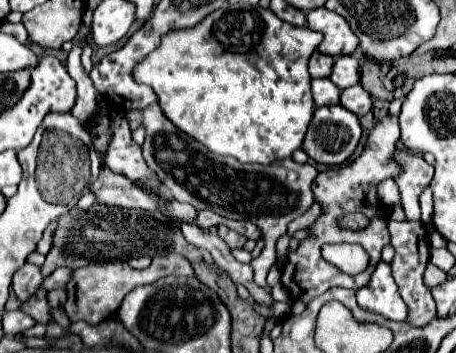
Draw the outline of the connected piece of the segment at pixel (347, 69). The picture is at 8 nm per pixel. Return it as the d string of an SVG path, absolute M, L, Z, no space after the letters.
M348 54L348 56L342 56L342 58L336 58L334 62L334 70L330 74L330 80L340 88L348 88L348 86L354 86L360 82L360 76L362 76L362 66L360 66L360 60L356 54Z

